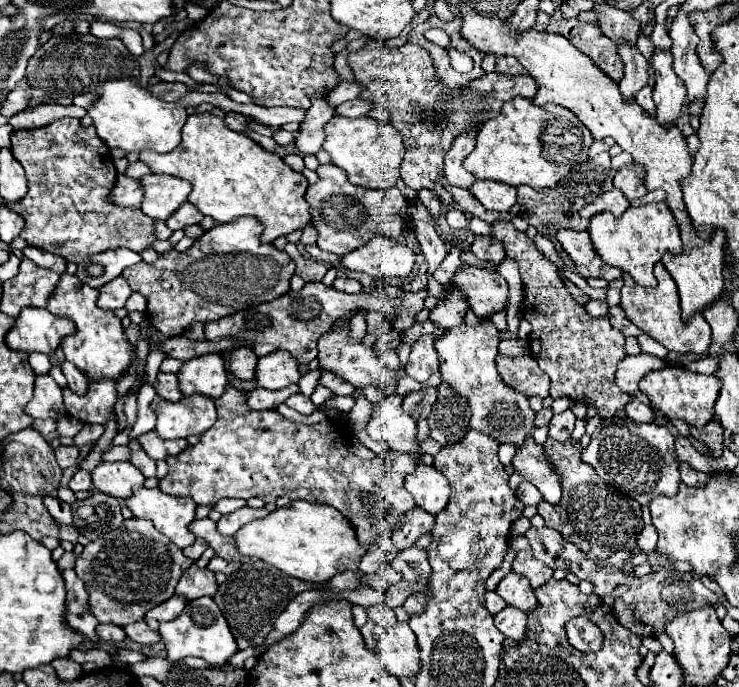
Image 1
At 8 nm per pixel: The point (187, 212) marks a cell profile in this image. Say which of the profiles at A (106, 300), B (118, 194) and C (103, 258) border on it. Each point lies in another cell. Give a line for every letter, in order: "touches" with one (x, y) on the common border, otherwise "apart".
A: apart
B: apart
C: apart

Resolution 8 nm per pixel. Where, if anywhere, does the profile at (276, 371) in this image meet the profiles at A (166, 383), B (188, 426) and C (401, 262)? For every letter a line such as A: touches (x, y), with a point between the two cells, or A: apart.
A: apart
B: apart
C: apart

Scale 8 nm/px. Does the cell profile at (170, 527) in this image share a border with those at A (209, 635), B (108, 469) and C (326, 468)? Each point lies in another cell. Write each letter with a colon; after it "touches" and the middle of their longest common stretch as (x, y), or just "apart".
A: apart
B: touches (132, 492)
C: touches (178, 496)

